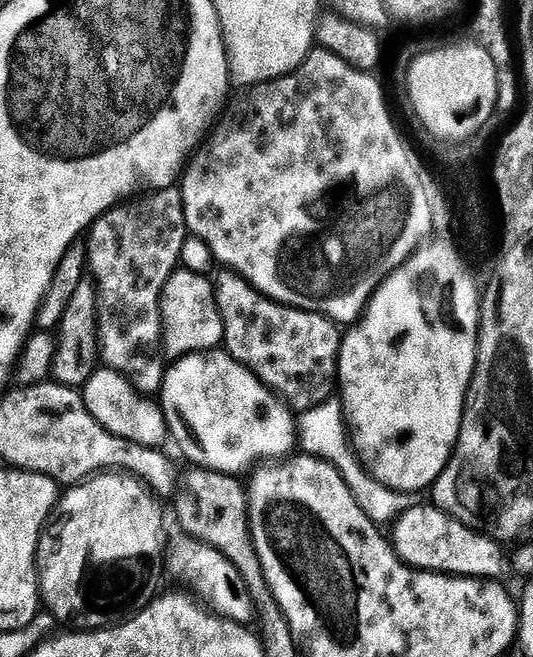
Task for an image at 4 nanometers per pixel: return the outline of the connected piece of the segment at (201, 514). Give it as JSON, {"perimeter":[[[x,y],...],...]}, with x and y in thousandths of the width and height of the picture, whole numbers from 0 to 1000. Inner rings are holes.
{"perimeter":[[[373,709],[355,711],[347,725],[336,726],[326,743],[330,761],[330,791],[343,808],[362,822],[392,828],[415,840],[435,860],[454,874],[469,901],[480,901],[480,913],[495,919],[495,932],[503,938],[518,938],[522,925],[510,925],[508,896],[501,889],[497,871],[490,858],[490,842],[480,842],[473,830],[469,793],[465,785],[465,750],[460,738],[448,737],[441,723],[426,718],[400,718],[394,712]],[[469,808],[469,810],[467,810]]]}

